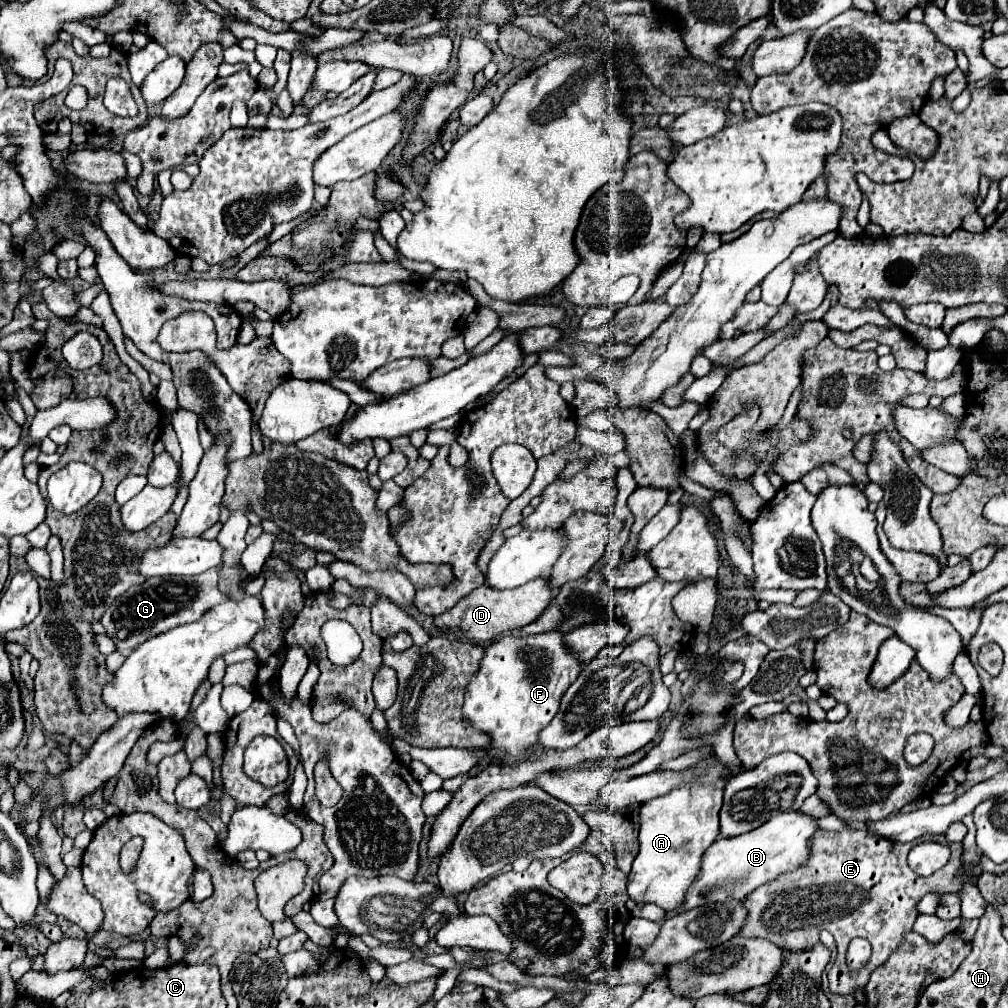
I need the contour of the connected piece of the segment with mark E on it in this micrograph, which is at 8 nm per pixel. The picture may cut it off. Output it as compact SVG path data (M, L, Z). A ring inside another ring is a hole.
M820 831L816 833L814 841L812 841L812 857L808 859L806 865L802 865L800 869L792 871L792 873L784 873L782 877L778 877L776 881L758 887L756 891L752 891L744 905L746 905L746 921L740 929L738 935L742 937L762 937L768 939L776 945L780 945L782 949L794 951L794 953L802 953L804 949L814 949L818 945L818 935L820 931L830 931L836 939L838 945L838 957L836 957L834 971L832 977L828 977L829 989L832 993L838 995L854 995L858 989L864 989L868 983L868 977L872 973L872 969L876 965L882 965L898 947L900 941L904 939L904 933L912 931L914 919L918 915L916 911L916 903L926 895L926 893L958 893L962 883L956 877L958 869L960 869L960 857L962 857L962 843L948 843L942 835L938 835L938 843L946 843L950 845L950 861L936 873L932 873L930 877L920 877L916 875L910 867L908 867L908 853L914 847L912 843L896 843L896 841L888 841L888 839L876 839L874 835L866 833L866 831ZM854 937L864 937L872 943L874 949L874 957L872 963L868 963L866 967L862 967L858 973L850 971L846 965L846 949L850 939Z

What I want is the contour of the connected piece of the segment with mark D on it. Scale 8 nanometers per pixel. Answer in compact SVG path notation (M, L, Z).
M538 577L518 589L492 589L490 585L480 585L474 589L468 597L460 599L450 611L444 615L434 617L436 629L460 629L468 639L474 639L478 643L490 641L498 635L504 635L508 631L520 629L528 623L532 623L544 609L548 607L548 601L552 601L554 589L548 587L548 577Z

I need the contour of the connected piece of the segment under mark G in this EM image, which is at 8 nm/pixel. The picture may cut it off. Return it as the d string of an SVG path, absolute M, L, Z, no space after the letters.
M220 567L208 569L206 573L194 577L152 577L142 585L130 587L124 595L120 595L104 613L102 625L108 631L108 637L114 641L116 649L122 655L130 655L134 647L144 643L146 639L166 633L182 623L198 621L208 609L218 603L228 601L228 593L218 587Z

